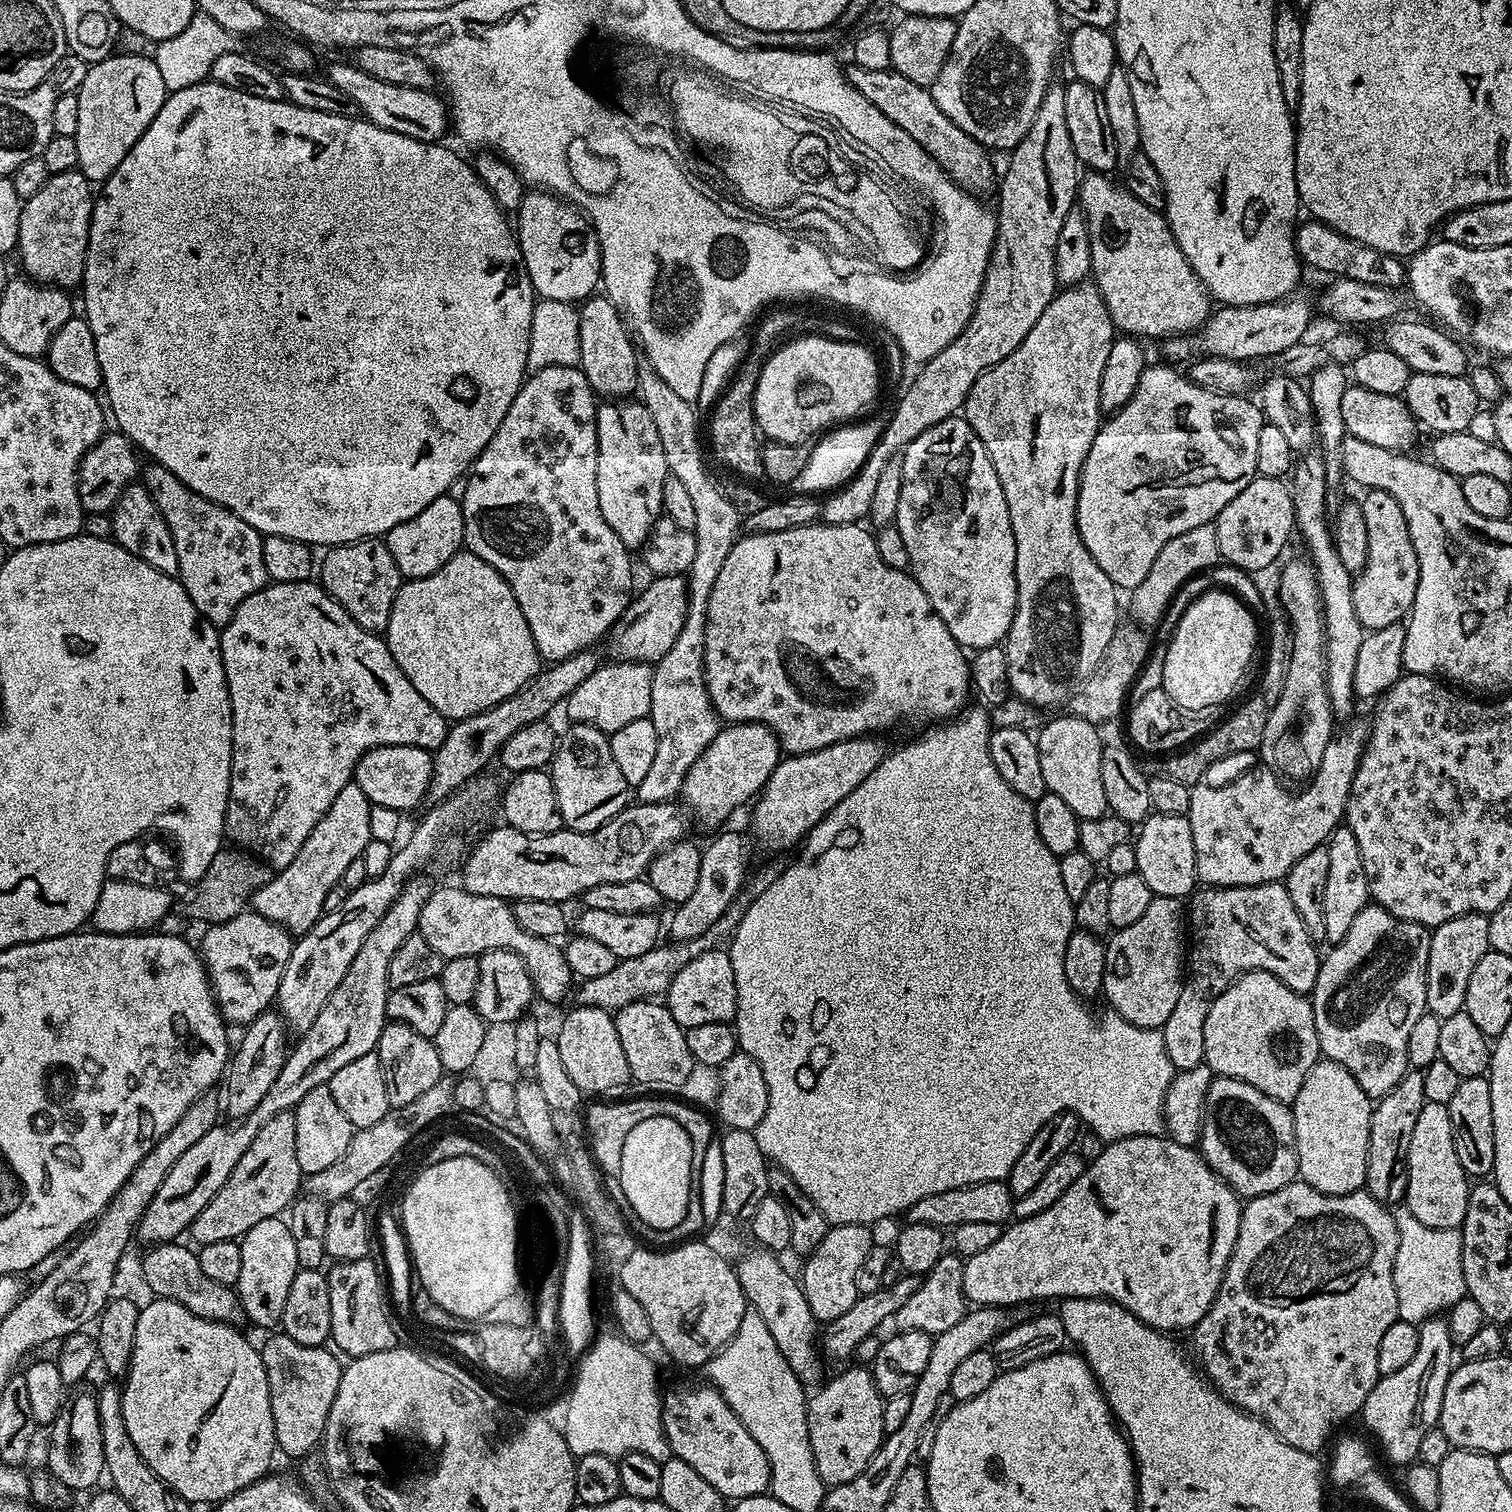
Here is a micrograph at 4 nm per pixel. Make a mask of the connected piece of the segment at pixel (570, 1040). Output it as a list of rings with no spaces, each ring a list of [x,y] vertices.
[[[573,1007],[573,1012],[564,1016],[560,1024],[560,1033],[554,1036],[562,1062],[574,1086],[581,1094],[588,1092],[612,1092],[624,1083],[629,1083],[630,1066],[626,1062],[626,1053],[622,1050],[622,1041],[618,1038],[613,1013],[604,1008]]]

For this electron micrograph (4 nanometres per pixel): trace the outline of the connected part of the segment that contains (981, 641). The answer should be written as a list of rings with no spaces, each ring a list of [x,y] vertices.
[[[959,415],[950,417],[949,420],[938,422],[938,426],[930,426],[918,438],[914,438],[908,443],[907,448],[902,453],[900,460],[902,466],[902,495],[898,497],[898,514],[894,521],[894,527],[898,534],[902,534],[902,543],[906,546],[908,563],[912,577],[926,590],[926,598],[930,598],[930,606],[946,622],[946,630],[954,634],[954,638],[965,650],[979,650],[982,648],[994,648],[1003,645],[1008,639],[1008,631],[1014,622],[1014,610],[1017,602],[1016,586],[1016,551],[1014,550],[1014,526],[1010,526],[1010,506],[1006,506],[1006,494],[1002,494],[1002,482],[998,482],[998,474],[994,474],[994,466],[978,438],[974,434],[968,421]]]

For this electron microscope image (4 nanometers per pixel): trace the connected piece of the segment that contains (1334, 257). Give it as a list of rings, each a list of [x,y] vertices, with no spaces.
[[[1309,219],[1309,224],[1301,223],[1296,230],[1296,252],[1305,265],[1317,268],[1320,272],[1329,272],[1332,278],[1343,278],[1357,284],[1373,284],[1389,290],[1403,287],[1407,279],[1407,267],[1396,256],[1374,250],[1328,224],[1321,224],[1319,220]]]

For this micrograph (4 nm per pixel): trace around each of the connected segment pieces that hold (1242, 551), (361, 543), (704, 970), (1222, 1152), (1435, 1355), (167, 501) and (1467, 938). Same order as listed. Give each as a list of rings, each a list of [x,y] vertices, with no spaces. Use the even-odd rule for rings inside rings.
[[[1257,475],[1228,505],[1217,514],[1214,521],[1221,557],[1234,568],[1243,568],[1257,574],[1268,568],[1280,556],[1280,551],[1294,536],[1296,515],[1289,485],[1283,479],[1275,480]]]
[[[380,538],[355,540],[353,544],[337,544],[329,547],[324,561],[319,561],[319,583],[367,632],[384,634],[388,631],[390,610],[398,594],[402,577],[394,558],[390,558],[387,543]]]
[[[707,950],[683,966],[678,974],[674,974],[674,980],[670,982],[666,993],[666,1006],[670,1014],[674,1014],[674,1022],[678,1022],[681,1028],[687,1030],[694,1026],[702,1026],[706,1022],[727,1024],[735,1021],[737,998],[734,966],[727,951]]]
[[[1216,1076],[1210,1082],[1198,1151],[1241,1198],[1282,1190],[1298,1176],[1291,1107],[1238,1078]]]
[[[1427,1319],[1419,1325],[1420,1337],[1414,1358],[1389,1376],[1381,1376],[1366,1398],[1362,1421],[1376,1435],[1380,1448],[1396,1464],[1407,1466],[1418,1457],[1418,1446],[1430,1429],[1437,1427],[1442,1410],[1442,1394],[1454,1367],[1454,1345],[1447,1319]]]
[[[148,462],[145,468],[143,465],[142,483],[154,498],[154,506],[162,510],[166,526],[170,526],[170,538],[174,538],[178,553],[176,576],[186,594],[190,594],[190,602],[211,624],[228,624],[240,603],[269,583],[263,562],[265,537],[254,526],[242,522],[238,514],[202,498],[202,494],[194,494],[166,466],[155,462]]]
[[[1482,912],[1462,914],[1431,929],[1431,934],[1430,958],[1426,958],[1426,1009],[1442,1021],[1463,1012],[1470,973],[1478,966],[1482,954],[1490,951],[1488,916]]]

